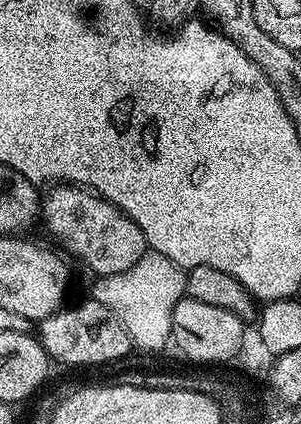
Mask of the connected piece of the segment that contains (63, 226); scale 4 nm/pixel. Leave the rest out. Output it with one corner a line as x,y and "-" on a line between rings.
55,184
50,187
51,195
44,197
41,202
41,222
47,225
47,230
68,250
76,254
89,269
92,275
123,274
133,268
143,254
148,253
149,247
141,228
131,217
117,209
98,194
82,187
70,184

